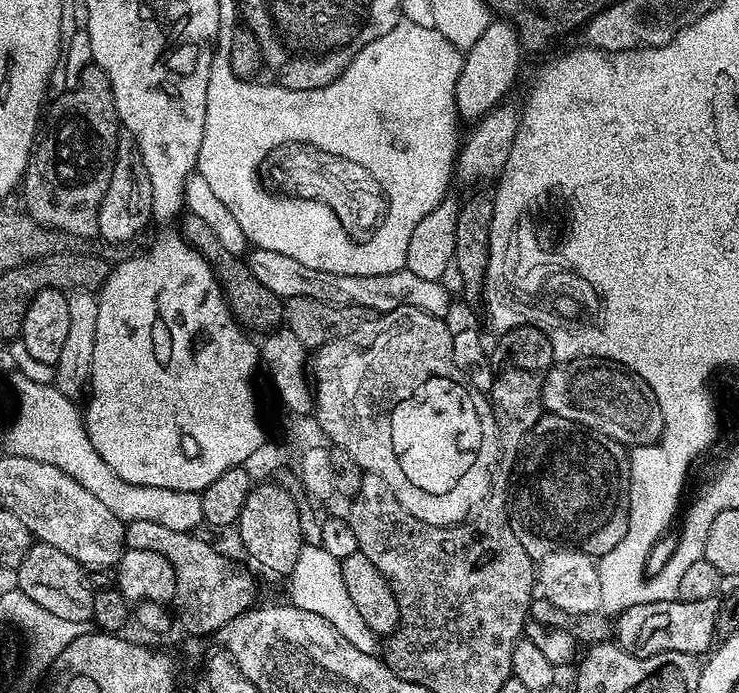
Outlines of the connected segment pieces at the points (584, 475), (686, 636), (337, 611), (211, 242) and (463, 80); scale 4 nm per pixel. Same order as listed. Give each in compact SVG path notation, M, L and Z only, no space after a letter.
M551 414L541 416L534 430L530 430L520 443L508 497L508 521L514 530L514 538L522 542L522 550L536 562L560 549L582 551L593 558L614 550L614 546L626 538L630 522L631 465L630 452L625 445L605 440L597 432L581 428L566 418Z
M716 596L702 598L699 602L674 599L632 606L615 617L615 643L619 644L622 651L638 658L650 658L654 654L663 652L699 657L700 652L707 653L717 639L716 623L719 606L720 600Z
M320 545L302 546L302 554L298 554L298 563L294 566L290 583L292 583L292 596L290 602L302 610L310 610L310 614L318 614L318 618L326 618L350 646L362 650L362 654L377 655L381 651L382 644L374 630L366 626L362 614L354 607L350 594L346 591L346 581L342 579L341 559L330 554L330 551Z
M188 214L183 217L184 228L182 235L193 248L196 248L208 259L208 265L216 271L216 277L220 283L220 289L228 299L228 309L241 325L252 328L264 328L263 330L276 330L281 327L284 318L284 300L276 296L248 269L247 263L241 257L230 254L218 243L218 238L202 218Z
M494 20L482 32L471 48L467 49L462 74L455 88L457 115L474 122L497 107L516 80L520 68L522 45L518 32L509 21Z

